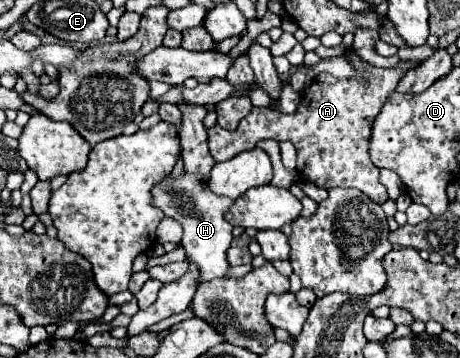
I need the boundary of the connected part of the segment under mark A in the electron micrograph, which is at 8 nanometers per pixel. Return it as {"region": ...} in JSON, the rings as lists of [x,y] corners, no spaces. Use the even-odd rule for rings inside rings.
{"region":[[[353,52],[346,53],[349,61],[353,65],[359,66],[359,72],[363,70],[365,76],[353,76],[351,80],[339,80],[335,76],[317,76],[313,80],[313,84],[301,94],[301,104],[297,108],[297,112],[293,114],[281,114],[275,112],[273,108],[253,108],[239,124],[239,128],[235,132],[229,132],[221,126],[213,126],[207,132],[209,138],[209,150],[215,162],[225,162],[233,156],[237,156],[243,150],[251,150],[257,146],[259,140],[263,138],[273,138],[277,142],[285,142],[289,140],[295,148],[297,148],[297,172],[307,178],[309,182],[329,190],[335,186],[341,188],[359,188],[361,192],[365,192],[373,202],[383,204],[389,196],[385,186],[379,182],[379,168],[369,160],[369,136],[371,136],[371,124],[375,120],[375,116],[379,114],[379,110],[383,108],[385,100],[389,98],[389,94],[395,90],[395,86],[399,84],[399,80],[405,76],[407,70],[415,68],[415,64],[419,60],[411,60],[411,62],[399,62],[395,68],[375,68],[371,64],[367,64],[365,60],[359,58]]]}

